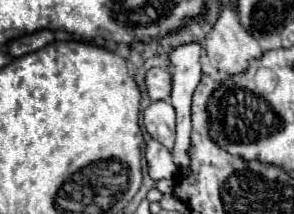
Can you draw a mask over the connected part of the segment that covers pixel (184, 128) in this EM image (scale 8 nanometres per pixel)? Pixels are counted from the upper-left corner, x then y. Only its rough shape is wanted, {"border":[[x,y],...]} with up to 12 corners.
{"border":[[179,46],[169,56],[171,104],[177,112],[173,158],[191,162],[191,96],[201,80],[203,46]]}

